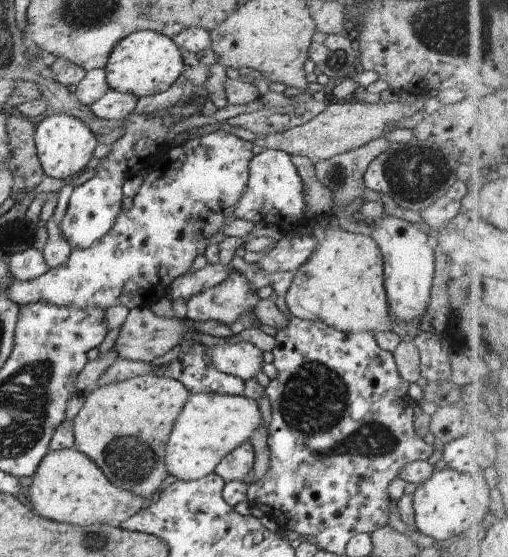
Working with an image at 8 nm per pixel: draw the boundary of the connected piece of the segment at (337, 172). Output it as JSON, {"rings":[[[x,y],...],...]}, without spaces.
{"rings":[[[386,138],[374,139],[364,147],[351,149],[315,164],[316,177],[326,189],[330,189],[334,199],[330,216],[334,216],[335,210],[354,203],[356,199],[363,199],[365,189],[363,173],[370,161],[386,151],[390,145],[392,143]]]}

